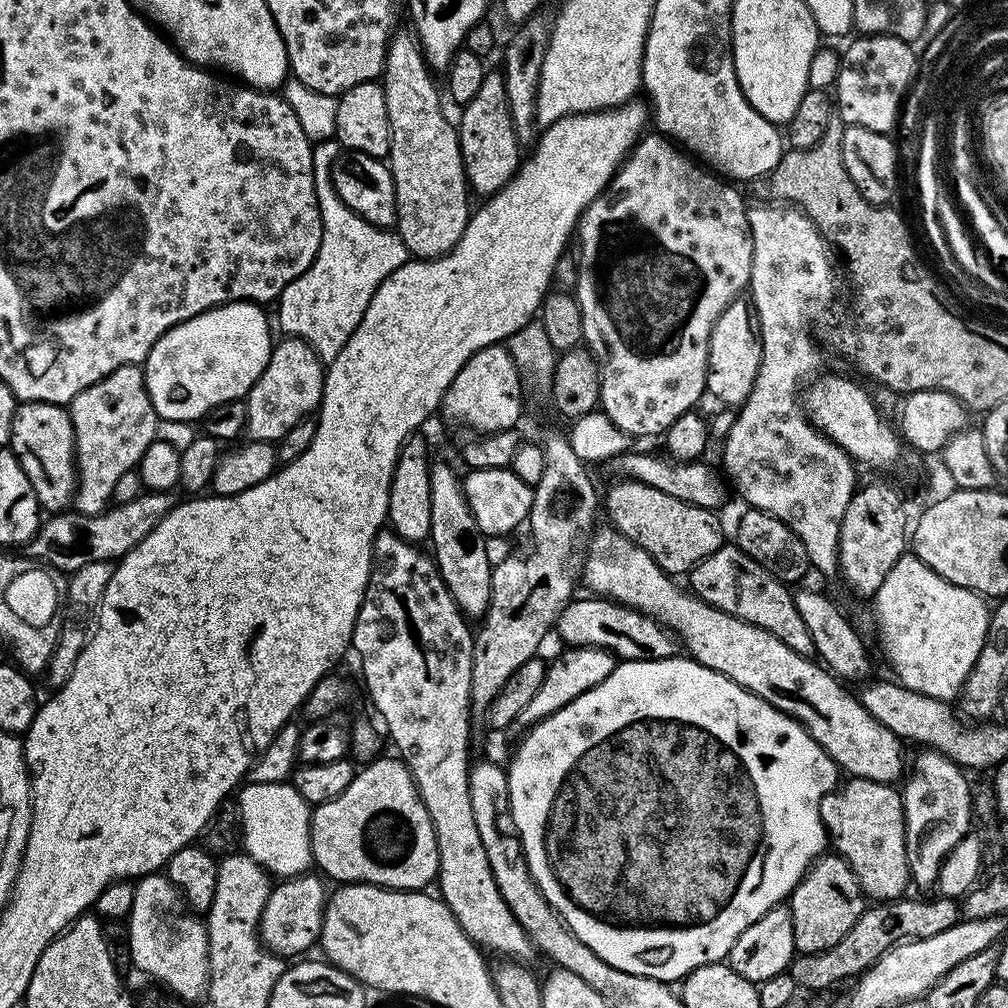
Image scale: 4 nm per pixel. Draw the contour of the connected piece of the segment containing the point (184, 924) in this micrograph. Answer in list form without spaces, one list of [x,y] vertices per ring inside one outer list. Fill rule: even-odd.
[[[153,874],[151,876],[142,876],[135,881],[134,884],[134,906],[130,910],[130,914],[126,917],[126,925],[128,924],[128,939],[126,945],[132,953],[131,963],[134,965],[135,971],[145,972],[152,980],[157,980],[160,984],[165,984],[174,995],[180,1000],[196,1000],[203,1001],[208,990],[208,930],[205,921],[199,915],[193,914],[186,910],[182,903],[182,897],[179,892],[168,880],[167,875]]]

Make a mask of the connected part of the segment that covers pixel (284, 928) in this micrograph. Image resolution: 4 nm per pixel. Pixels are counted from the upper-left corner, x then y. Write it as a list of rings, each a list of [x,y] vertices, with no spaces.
[[[301,874],[281,879],[273,887],[270,898],[266,898],[260,919],[260,941],[268,951],[278,956],[300,958],[305,955],[303,952],[307,948],[317,947],[324,921],[324,905],[328,902],[330,892],[324,889],[325,881],[319,875],[312,875]]]

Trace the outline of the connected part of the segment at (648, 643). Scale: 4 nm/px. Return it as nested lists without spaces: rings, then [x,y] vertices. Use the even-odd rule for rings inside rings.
[[[573,598],[568,601],[568,605],[562,610],[560,619],[557,620],[555,631],[560,632],[560,636],[565,641],[565,645],[573,648],[601,648],[611,652],[613,656],[621,661],[625,660],[671,660],[677,655],[678,640],[671,628],[664,627],[654,618],[642,614],[633,608],[627,608],[625,604],[618,604],[614,600],[607,598],[588,598],[592,600],[579,600]]]

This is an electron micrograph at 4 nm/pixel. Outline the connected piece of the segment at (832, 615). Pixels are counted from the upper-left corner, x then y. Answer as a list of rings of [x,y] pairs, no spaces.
[[[803,588],[799,589],[801,592],[795,593],[796,605],[798,614],[802,614],[802,622],[806,622],[806,630],[810,630],[812,646],[819,663],[841,681],[867,681],[873,675],[872,660],[868,657],[868,648],[856,633],[855,626],[844,617],[843,610],[830,597],[823,596],[812,588]]]

